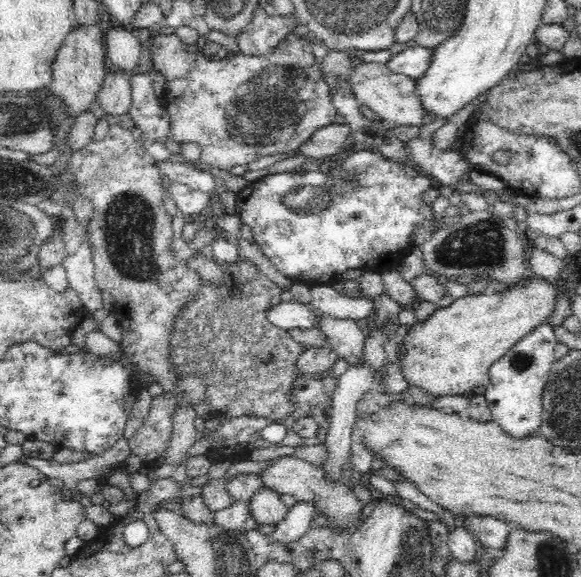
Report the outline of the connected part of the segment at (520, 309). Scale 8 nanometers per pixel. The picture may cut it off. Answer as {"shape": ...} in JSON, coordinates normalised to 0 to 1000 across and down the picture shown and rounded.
{"shape":[[[929,480],[902,484],[854,504],[818,506],[783,518],[775,530],[754,534],[733,555],[704,565],[699,586],[683,601],[685,627],[706,669],[723,669],[733,681],[750,686],[795,685],[802,678],[830,676],[842,662],[843,636],[885,598],[892,598],[926,565],[947,558],[966,499]]]}

